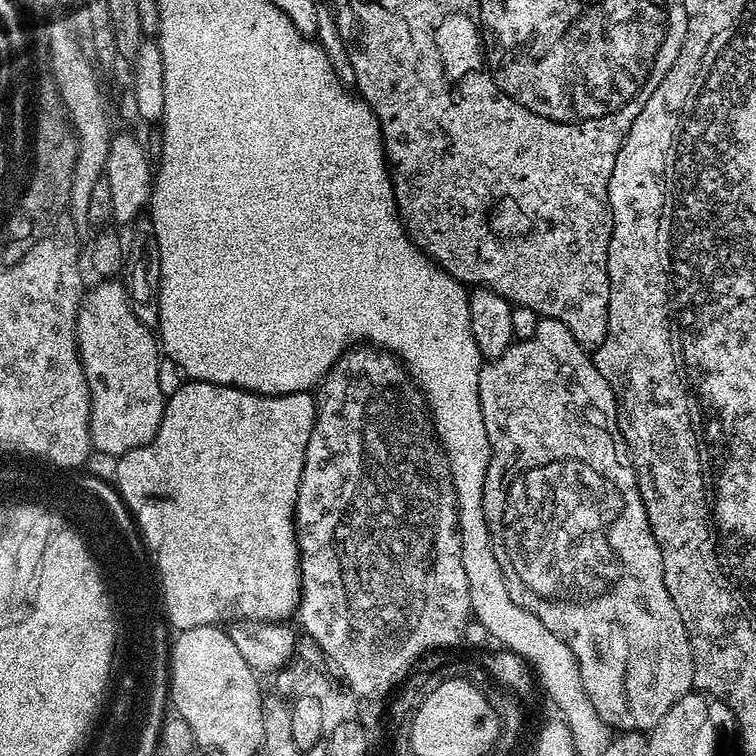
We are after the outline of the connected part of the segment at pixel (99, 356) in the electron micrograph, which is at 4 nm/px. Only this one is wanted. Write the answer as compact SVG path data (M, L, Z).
M104 278L87 289L84 299L80 301L80 309L76 315L76 345L80 351L82 370L86 374L86 382L90 390L92 405L90 406L90 438L92 447L97 453L105 452L111 458L124 456L138 446L146 446L158 434L166 391L160 385L160 360L162 348L158 336L153 329L147 328L134 314L128 290L116 278Z

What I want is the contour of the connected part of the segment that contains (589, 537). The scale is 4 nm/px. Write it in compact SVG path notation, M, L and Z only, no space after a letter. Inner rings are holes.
M540 318L535 321L536 329L525 340L517 339L497 360L487 361L481 367L478 378L478 398L482 410L482 422L486 422L486 434L490 438L490 466L486 470L486 486L482 506L486 514L486 526L490 530L490 542L494 546L494 558L498 558L498 566L502 566L502 574L506 578L506 590L510 590L510 598L518 602L530 614L534 614L546 626L546 630L554 630L570 650L574 650L574 658L578 658L578 666L582 674L582 686L586 686L586 694L590 702L594 702L594 710L598 710L598 718L606 722L608 727L617 733L640 732L651 733L653 728L666 718L666 712L674 702L678 702L687 692L693 691L694 662L690 638L686 634L686 626L680 617L680 611L674 606L674 598L670 598L670 590L664 585L664 567L662 554L658 550L658 542L648 525L646 506L642 502L642 494L636 485L636 469L632 466L632 458L628 451L628 443L620 430L618 415L618 398L614 390L598 374L595 359L589 349L584 348L562 326L562 322Z

